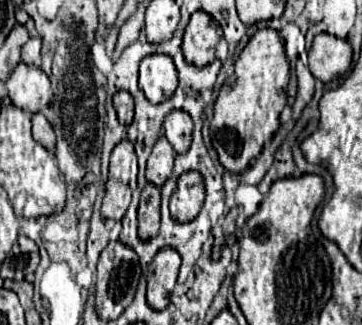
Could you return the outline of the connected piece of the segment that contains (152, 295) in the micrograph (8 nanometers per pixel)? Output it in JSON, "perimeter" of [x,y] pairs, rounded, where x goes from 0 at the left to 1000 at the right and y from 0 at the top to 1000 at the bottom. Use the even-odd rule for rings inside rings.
{"perimeter":[[[453,760],[420,803],[420,858],[409,858],[409,938],[420,951],[453,951],[470,932],[470,908],[486,883],[497,785],[475,760]]]}

